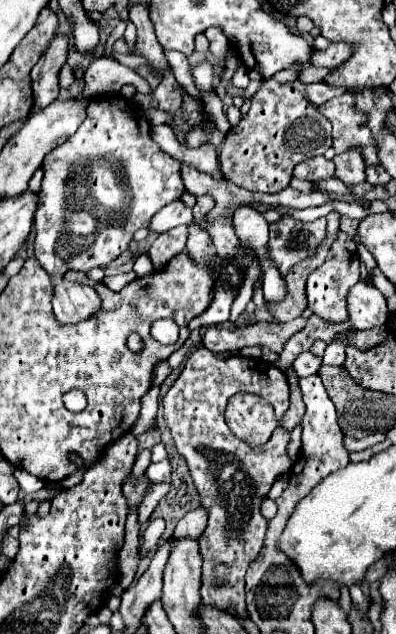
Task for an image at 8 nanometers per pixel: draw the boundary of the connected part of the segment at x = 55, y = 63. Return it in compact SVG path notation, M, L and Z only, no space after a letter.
M56 35L50 43L46 53L40 57L40 61L32 67L32 89L34 89L34 107L30 113L44 109L50 105L58 93L58 71L66 63L66 53L68 53L68 35Z

